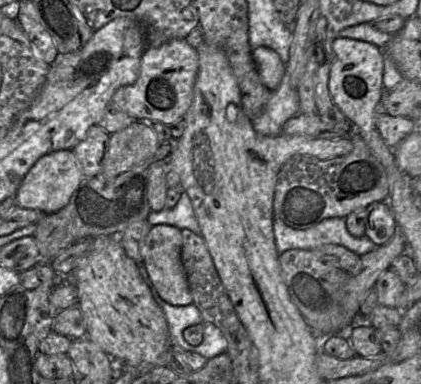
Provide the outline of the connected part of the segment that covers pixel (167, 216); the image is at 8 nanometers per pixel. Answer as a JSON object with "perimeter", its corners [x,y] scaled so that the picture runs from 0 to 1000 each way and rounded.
{"perimeter":[[[435,500],[423,529],[409,544],[387,544],[375,552],[359,549],[347,568],[359,589],[392,583],[428,599],[449,596],[477,612],[477,596],[458,544],[451,513]]]}

